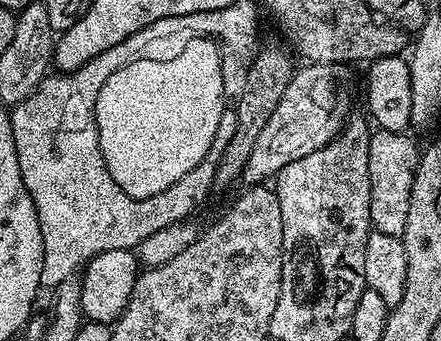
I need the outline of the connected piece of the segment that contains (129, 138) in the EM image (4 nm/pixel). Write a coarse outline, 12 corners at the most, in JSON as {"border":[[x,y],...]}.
{"border":[[193,35],[95,106],[109,175],[148,199],[207,155],[226,112],[221,49]]}

